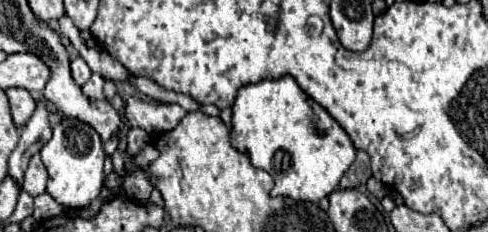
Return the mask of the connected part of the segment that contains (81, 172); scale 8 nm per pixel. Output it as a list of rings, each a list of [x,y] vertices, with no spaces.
[[[63,116],[57,126],[53,126],[53,136],[49,142],[41,146],[41,160],[49,172],[47,192],[63,206],[63,208],[83,208],[89,206],[101,190],[103,180],[103,160],[105,150],[103,142],[95,128],[89,124]]]

